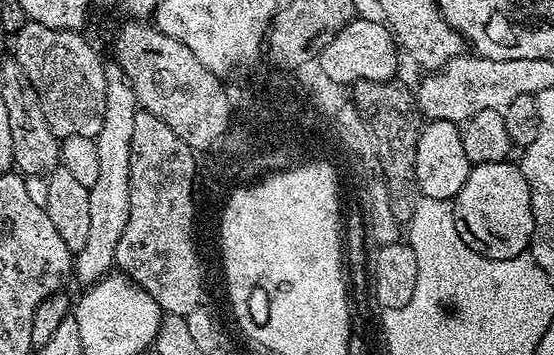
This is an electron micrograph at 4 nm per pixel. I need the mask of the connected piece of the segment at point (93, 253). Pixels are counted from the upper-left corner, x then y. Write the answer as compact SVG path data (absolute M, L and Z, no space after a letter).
M106 67L106 105L104 109L104 125L94 139L96 154L100 160L100 170L96 176L96 185L90 188L88 205L90 207L90 228L88 242L72 259L72 275L83 285L91 285L111 274L115 266L116 245L120 243L120 233L124 233L124 225L128 225L130 212L130 158L132 157L132 128L136 122L136 113L140 110L137 97L134 96L130 81L126 79L121 67Z

